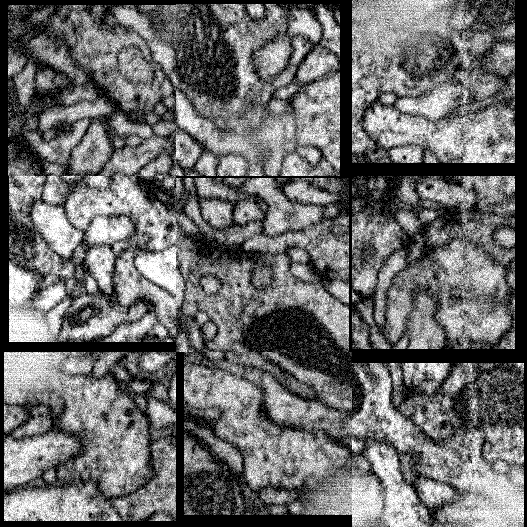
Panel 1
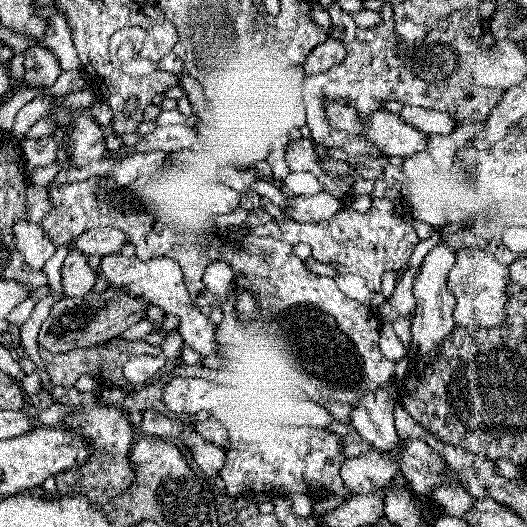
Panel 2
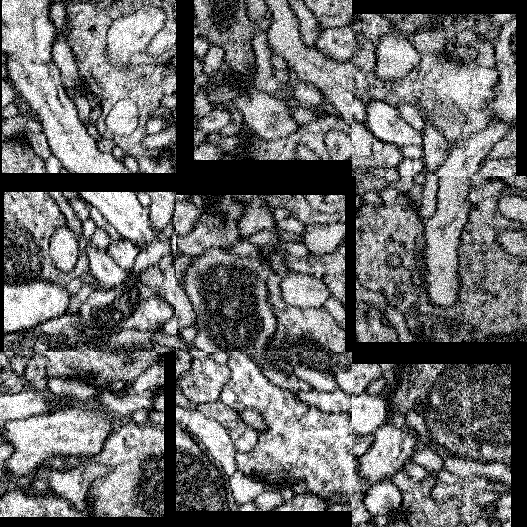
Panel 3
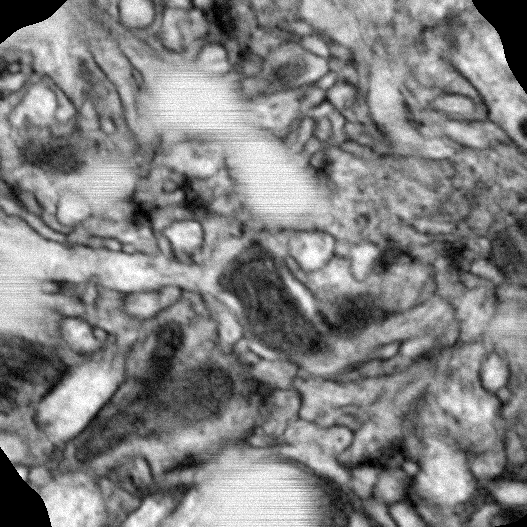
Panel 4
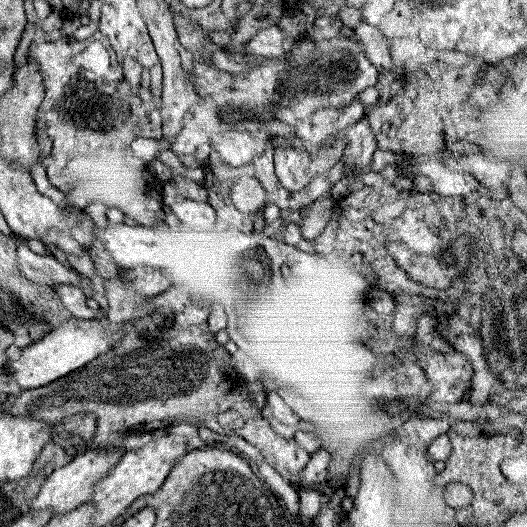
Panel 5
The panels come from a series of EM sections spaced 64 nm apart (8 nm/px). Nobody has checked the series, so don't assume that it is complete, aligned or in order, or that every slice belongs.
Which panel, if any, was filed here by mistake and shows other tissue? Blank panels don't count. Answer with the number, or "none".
none

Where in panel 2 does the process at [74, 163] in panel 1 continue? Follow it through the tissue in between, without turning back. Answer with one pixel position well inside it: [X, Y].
[86, 140]

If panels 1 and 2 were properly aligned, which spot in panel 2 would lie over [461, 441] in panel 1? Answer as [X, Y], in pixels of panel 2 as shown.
[467, 441]

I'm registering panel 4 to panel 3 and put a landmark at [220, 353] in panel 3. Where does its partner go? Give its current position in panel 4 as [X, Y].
[286, 381]

